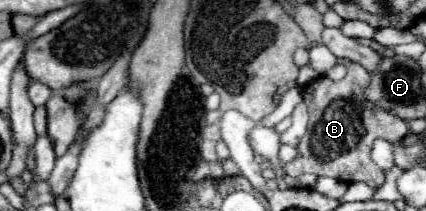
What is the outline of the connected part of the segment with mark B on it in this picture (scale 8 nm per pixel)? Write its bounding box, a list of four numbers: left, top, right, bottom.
[284,64,408,190]

